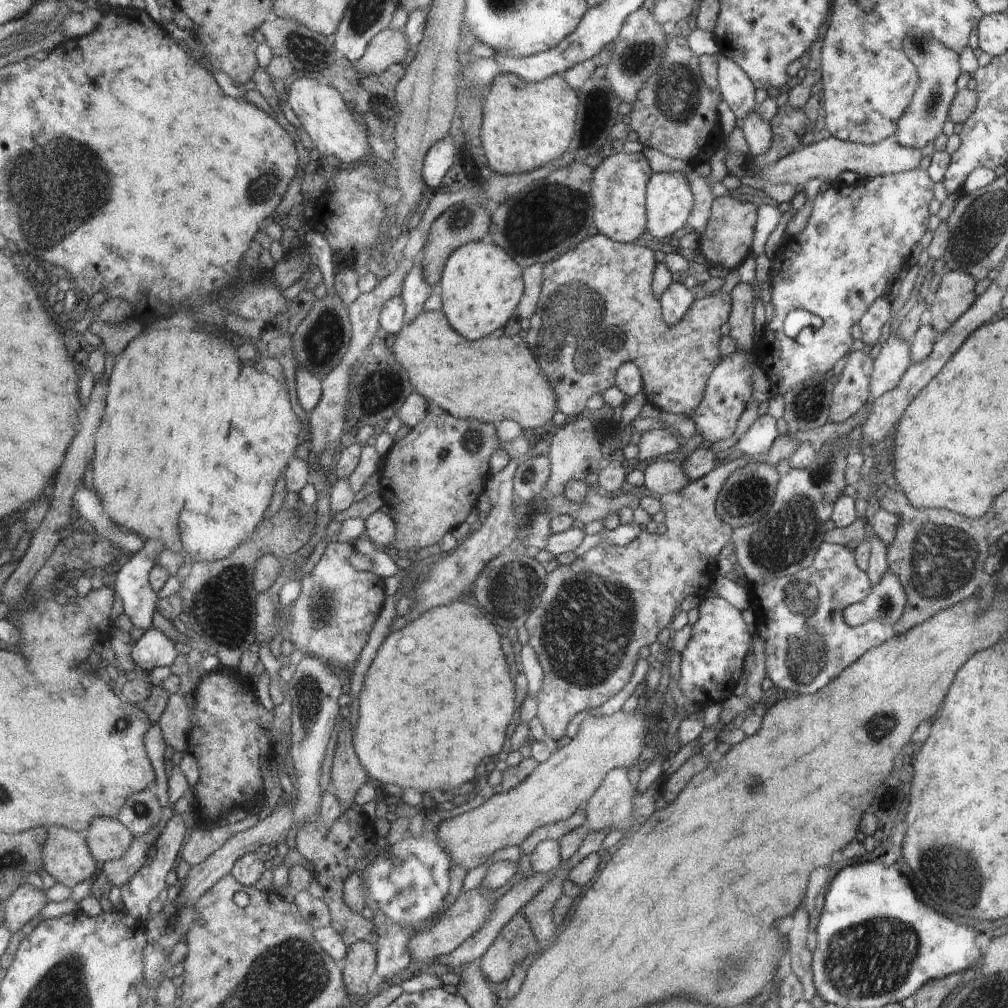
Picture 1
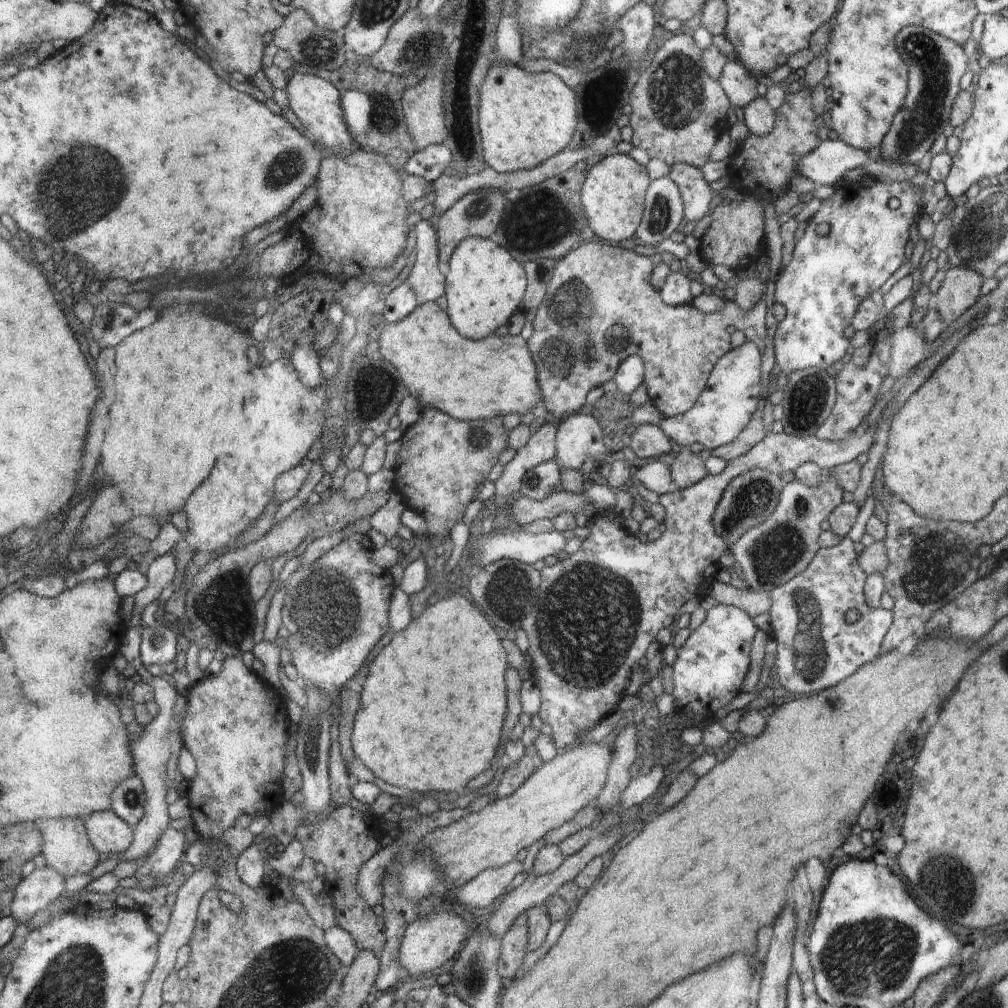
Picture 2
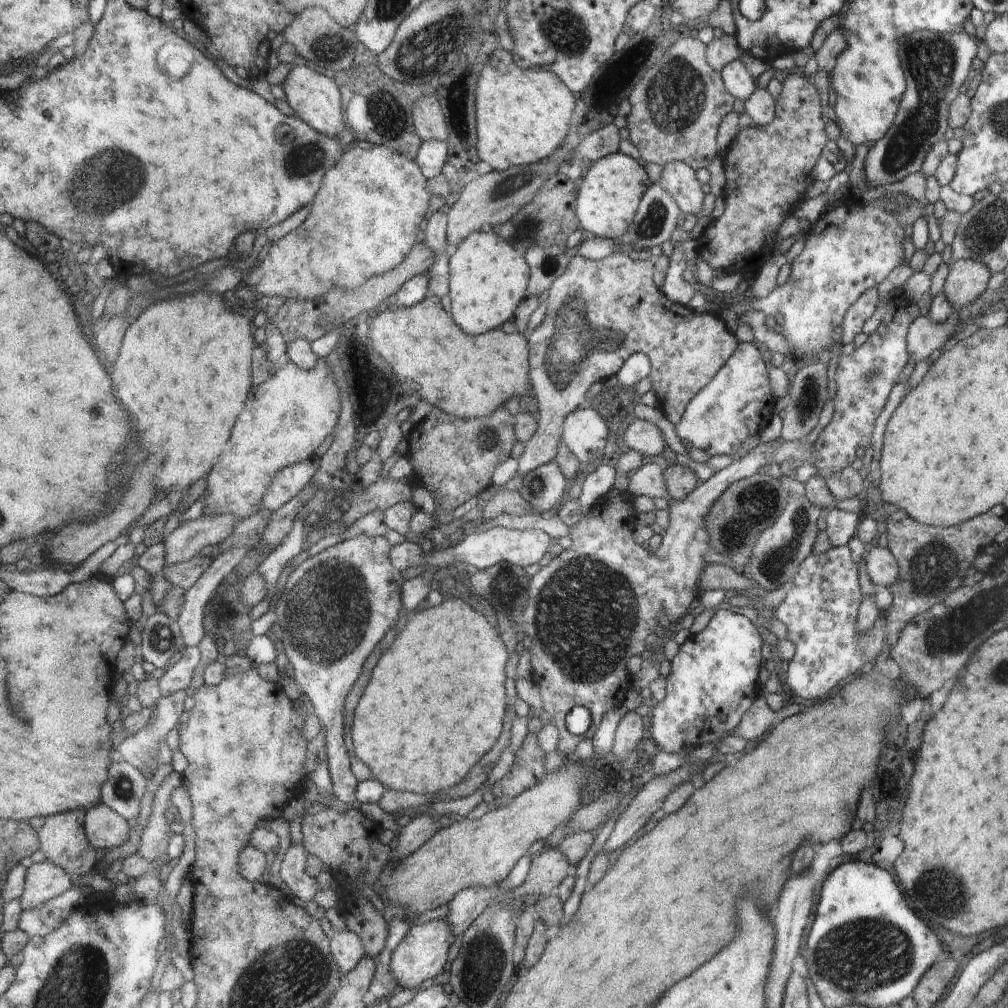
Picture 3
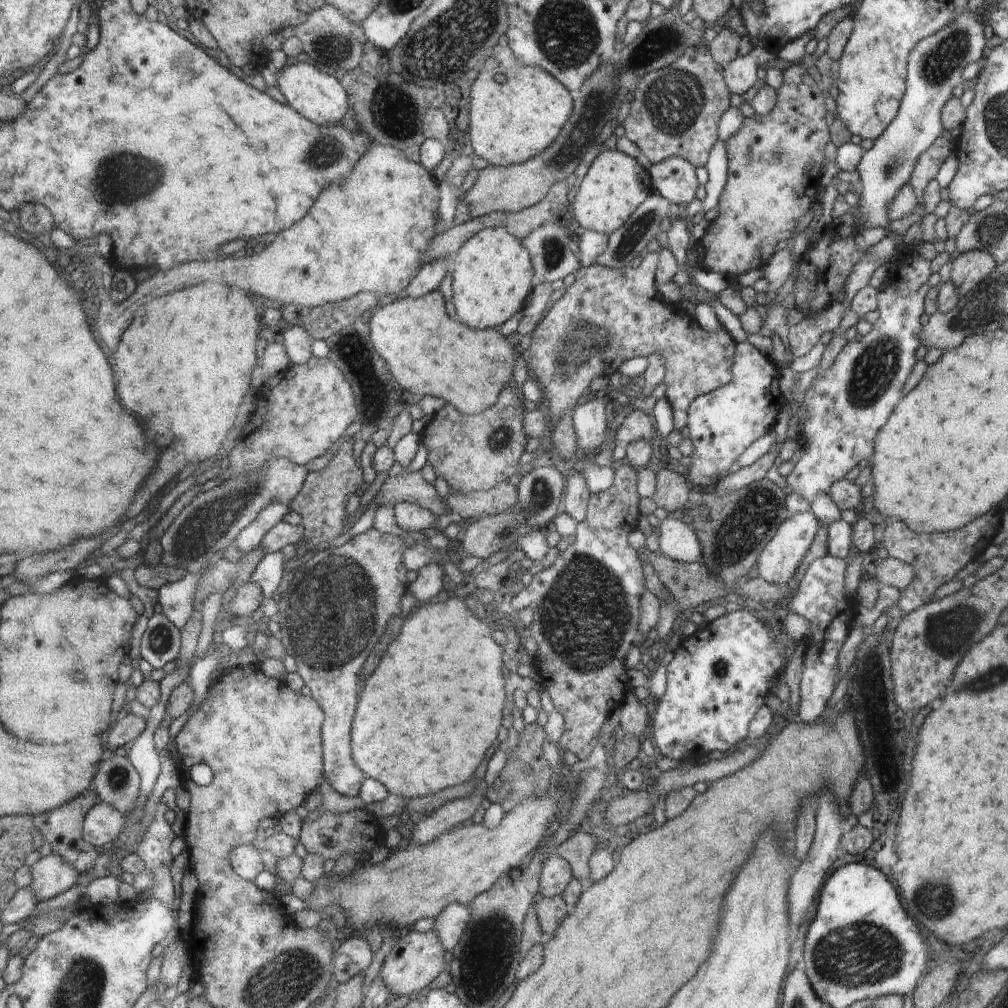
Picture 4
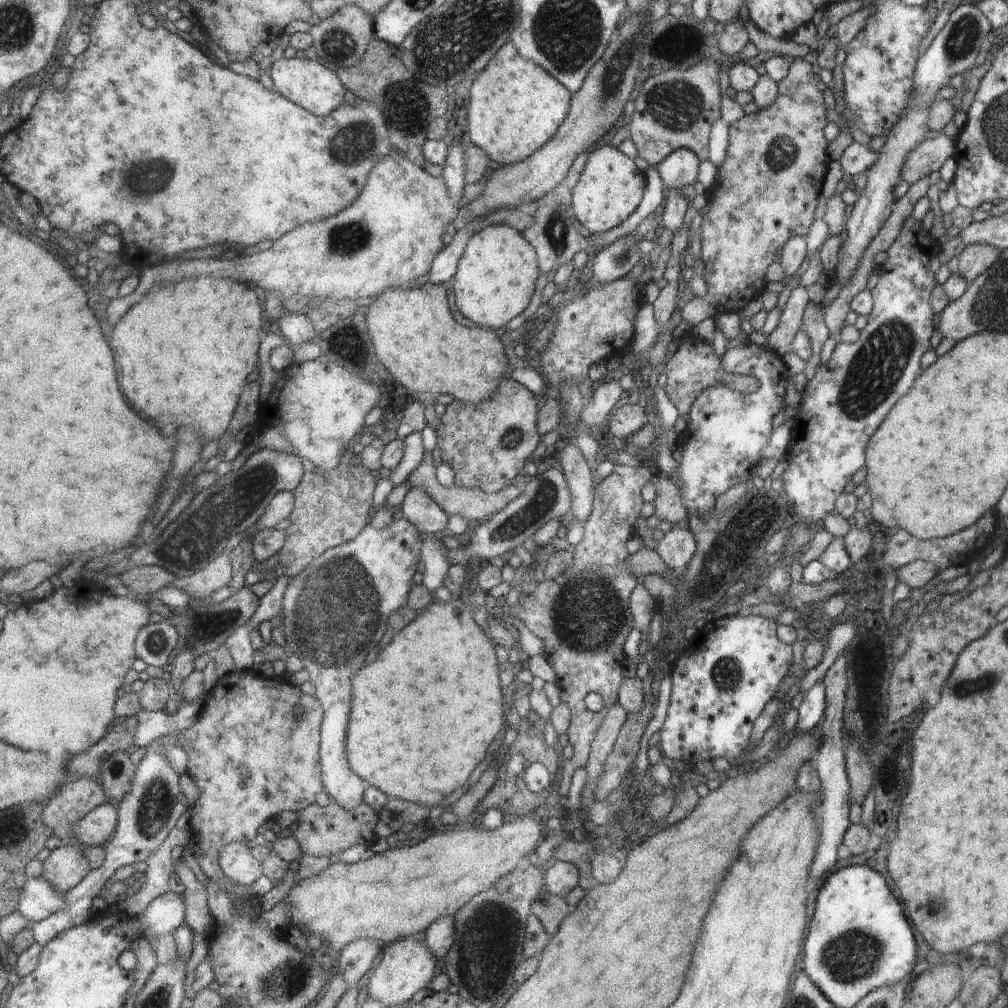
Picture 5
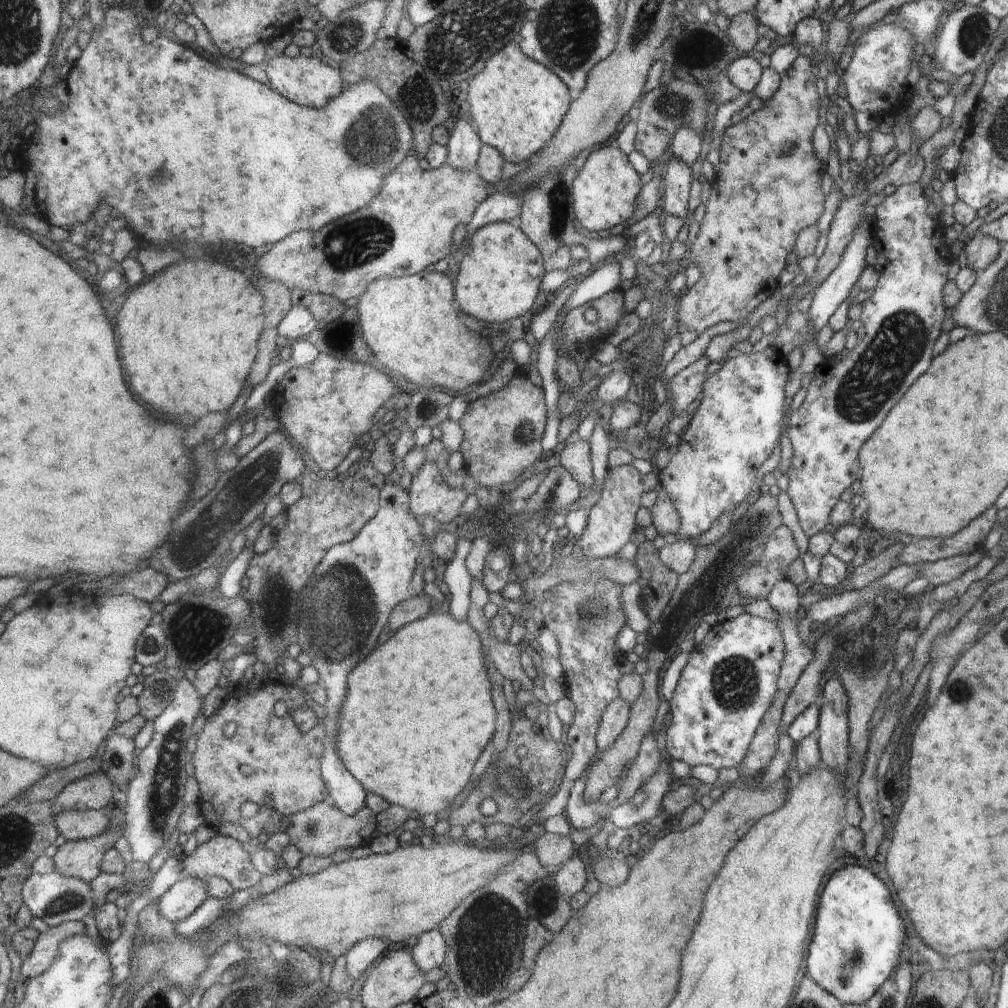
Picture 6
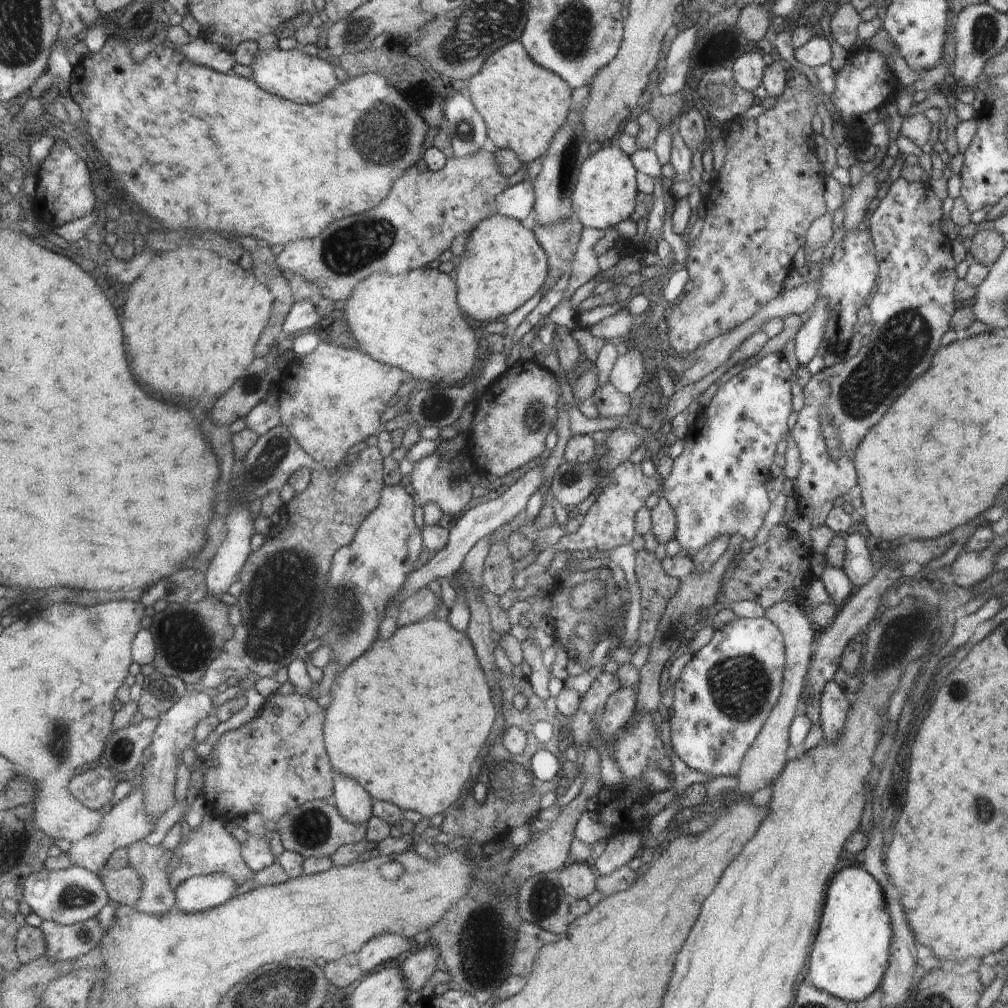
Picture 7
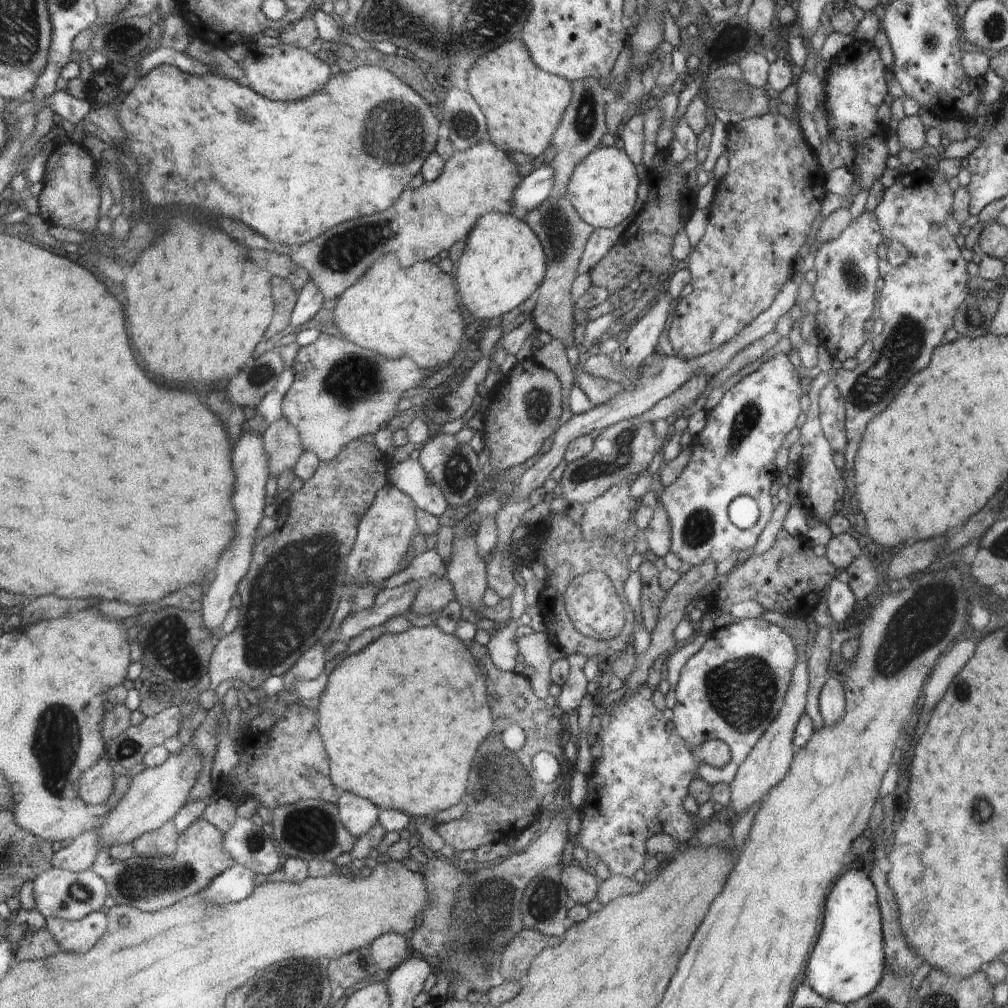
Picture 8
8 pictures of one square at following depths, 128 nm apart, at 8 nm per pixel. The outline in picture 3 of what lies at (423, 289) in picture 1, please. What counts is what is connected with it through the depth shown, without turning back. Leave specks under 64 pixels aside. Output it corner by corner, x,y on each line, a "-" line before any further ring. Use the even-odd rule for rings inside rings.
440,210
428,217
424,227
424,243
434,254
434,264
428,270
428,296
443,298
449,294
449,255
446,242
448,214

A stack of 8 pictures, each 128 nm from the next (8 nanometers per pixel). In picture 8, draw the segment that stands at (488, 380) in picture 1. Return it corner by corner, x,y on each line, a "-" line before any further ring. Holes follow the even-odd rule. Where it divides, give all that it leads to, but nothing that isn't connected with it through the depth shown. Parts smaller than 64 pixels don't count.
388,258
384,264
376,264
356,288
348,288
348,296
340,296
332,313
344,340
352,340
390,360
408,356
424,370
450,364
462,350
464,318
458,312
454,280
430,262
400,268
394,262
390,264

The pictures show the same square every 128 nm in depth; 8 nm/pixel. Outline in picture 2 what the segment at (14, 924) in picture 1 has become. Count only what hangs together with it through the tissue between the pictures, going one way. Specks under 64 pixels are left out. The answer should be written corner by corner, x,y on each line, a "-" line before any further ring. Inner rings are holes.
50,866
38,867
18,884
10,912
19,924
31,924
34,916
62,899
66,878

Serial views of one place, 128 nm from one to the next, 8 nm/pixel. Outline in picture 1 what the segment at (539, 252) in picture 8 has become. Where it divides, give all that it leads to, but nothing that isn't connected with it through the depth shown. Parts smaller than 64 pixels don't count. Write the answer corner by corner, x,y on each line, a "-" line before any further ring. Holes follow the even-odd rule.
478,241
460,247
447,260
446,270
438,282
441,310
452,320
451,327
468,340
482,339
502,328
516,312
522,298
522,272
516,260
494,243

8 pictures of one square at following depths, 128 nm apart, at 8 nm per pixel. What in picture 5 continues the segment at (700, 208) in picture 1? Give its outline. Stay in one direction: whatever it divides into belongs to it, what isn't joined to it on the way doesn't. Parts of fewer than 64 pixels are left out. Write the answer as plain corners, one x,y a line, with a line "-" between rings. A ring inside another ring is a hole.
678,148
655,166
666,190
680,190
697,182
700,160
692,150

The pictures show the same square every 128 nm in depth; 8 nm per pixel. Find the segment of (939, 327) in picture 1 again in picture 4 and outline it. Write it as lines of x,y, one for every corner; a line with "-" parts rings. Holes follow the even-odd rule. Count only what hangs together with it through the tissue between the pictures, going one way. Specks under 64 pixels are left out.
972,250
959,255
954,255
950,281
956,286
960,295
972,291
978,284
988,279
995,272
997,264
990,252

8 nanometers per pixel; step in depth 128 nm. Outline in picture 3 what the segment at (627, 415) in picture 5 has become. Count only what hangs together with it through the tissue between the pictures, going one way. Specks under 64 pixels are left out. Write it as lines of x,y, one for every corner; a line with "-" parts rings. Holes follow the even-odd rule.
633,417
626,426
624,443
642,457
660,454
667,446
660,429
650,421

